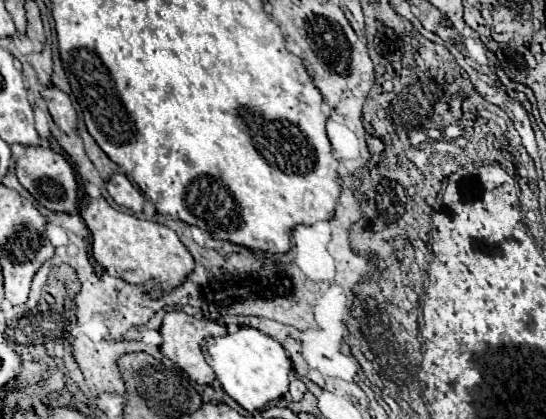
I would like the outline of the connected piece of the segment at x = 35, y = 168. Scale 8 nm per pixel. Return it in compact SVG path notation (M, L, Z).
M26 146L26 154L16 160L16 176L20 184L52 212L78 212L78 184L72 166L62 154L44 146Z

